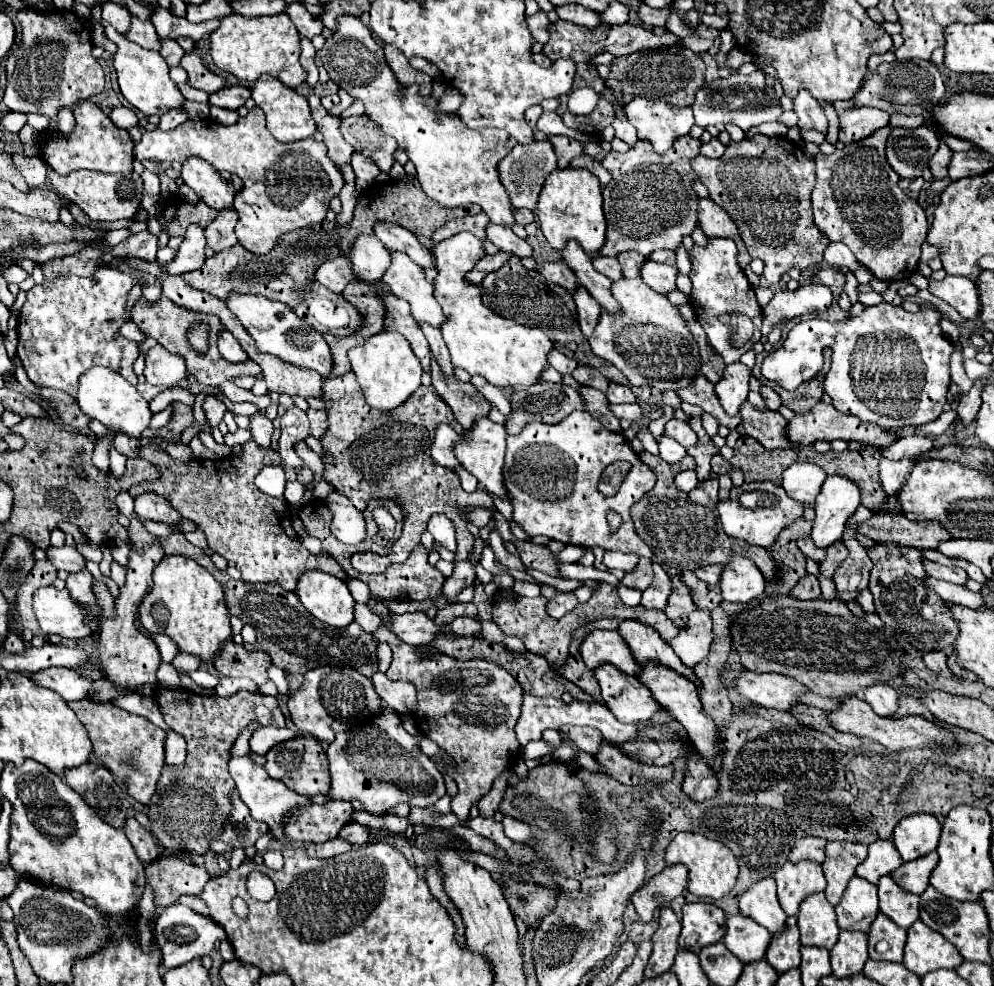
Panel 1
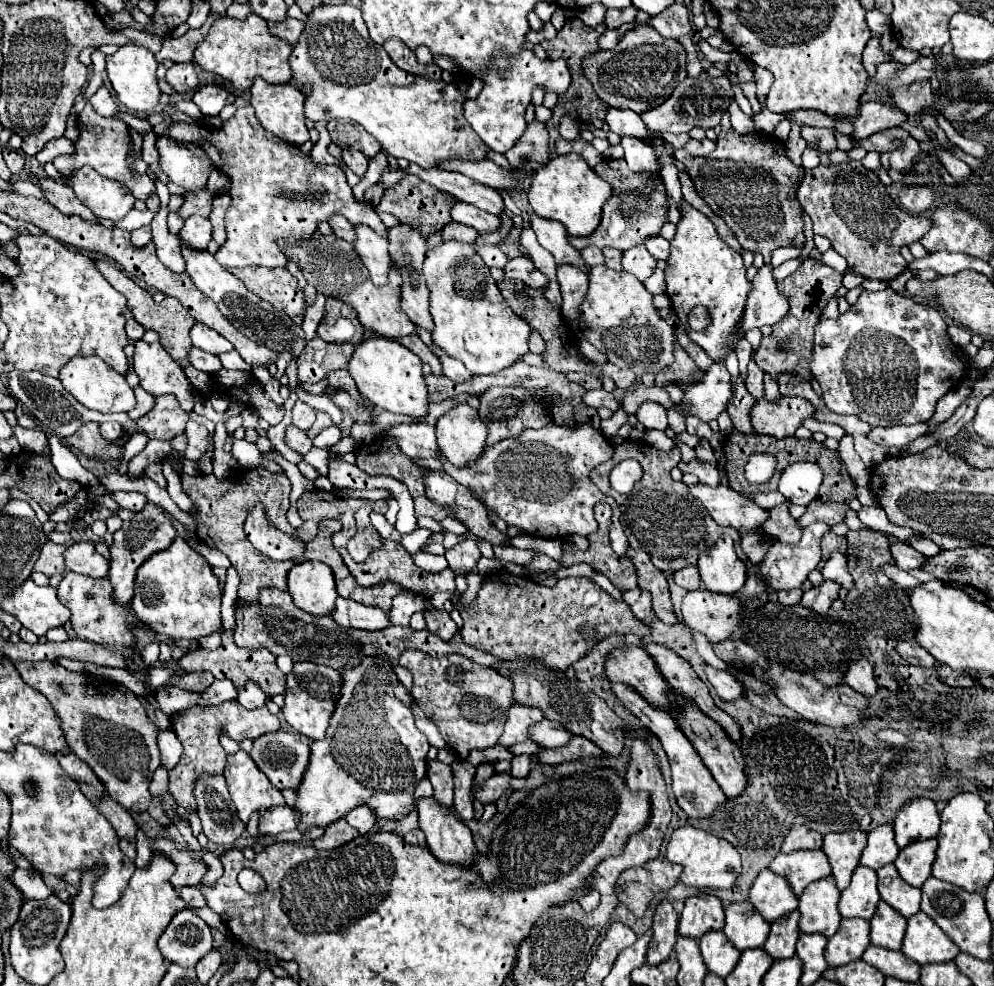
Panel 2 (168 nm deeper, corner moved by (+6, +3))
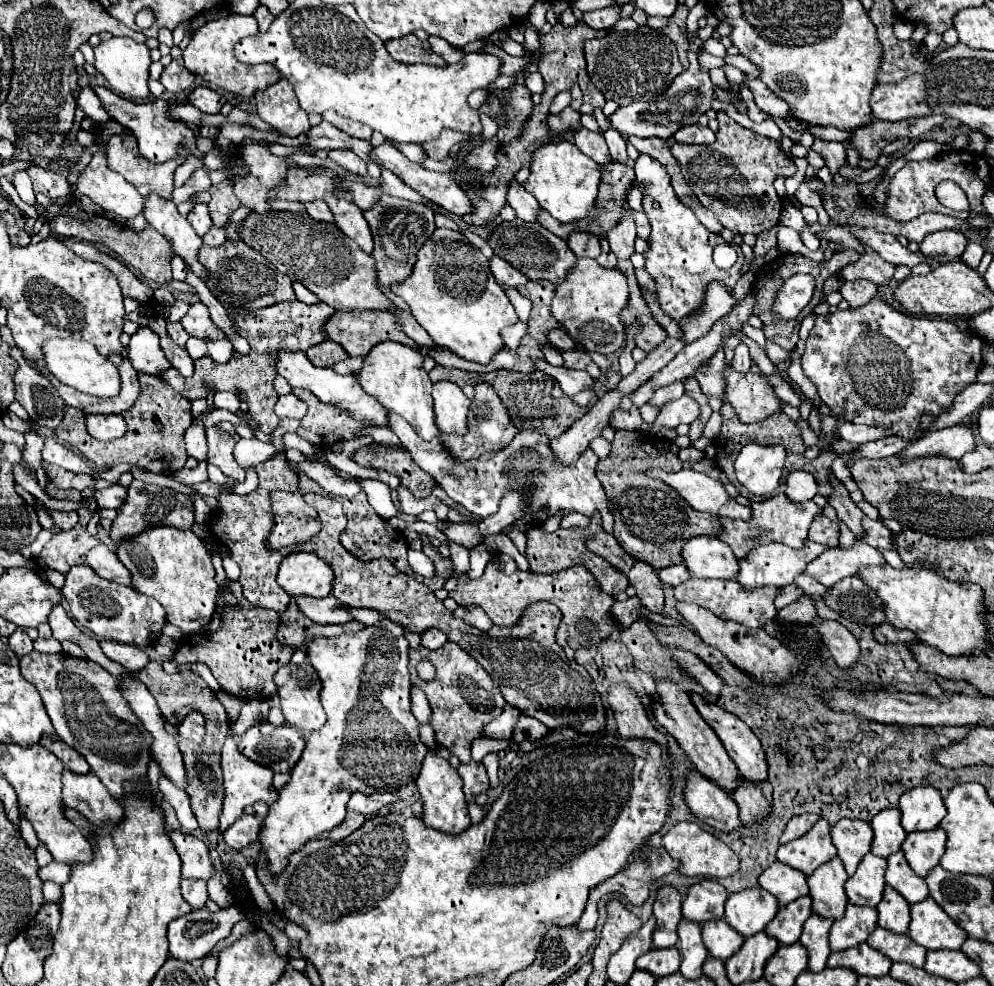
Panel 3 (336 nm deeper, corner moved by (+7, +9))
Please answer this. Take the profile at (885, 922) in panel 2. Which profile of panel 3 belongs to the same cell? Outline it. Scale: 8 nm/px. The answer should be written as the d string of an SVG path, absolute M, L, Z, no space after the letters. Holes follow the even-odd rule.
M886 885L884 897L882 897L882 901L880 901L880 905L876 909L878 909L878 927L888 929L888 931L898 933L898 935L908 933L910 905L890 885Z

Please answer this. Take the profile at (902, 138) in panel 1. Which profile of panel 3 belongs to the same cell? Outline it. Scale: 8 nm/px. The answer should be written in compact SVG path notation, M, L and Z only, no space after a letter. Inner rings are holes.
M812 125L810 133L816 133L822 139L832 139L832 141L842 141L842 143L852 139L854 135L854 131L840 131L836 127L818 127L818 125Z

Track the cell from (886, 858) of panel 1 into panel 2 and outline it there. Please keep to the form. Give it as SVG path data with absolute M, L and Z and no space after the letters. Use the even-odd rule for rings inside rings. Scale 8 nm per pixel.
M883 823L869 833L869 843L861 855L861 865L879 869L887 863L893 863L899 855L899 847L895 843L895 833L891 823Z

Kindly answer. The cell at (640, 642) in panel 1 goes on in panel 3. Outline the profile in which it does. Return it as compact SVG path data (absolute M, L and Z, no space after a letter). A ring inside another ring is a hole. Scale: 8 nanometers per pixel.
M690 691L690 699L692 699L692 703L696 705L696 709L698 709L698 713L702 715L702 719L704 719L704 721L716 731L716 735L720 737L720 741L722 741L724 749L728 751L730 759L736 763L740 775L746 777L746 779L750 779L750 781L762 781L762 779L766 779L766 773L768 773L766 757L764 757L762 745L760 745L758 737L752 733L752 729L750 729L742 719L738 719L734 713L730 713L730 711L718 707L718 705L714 705L714 703L708 703L702 695L698 695L698 693L694 693L694 691Z

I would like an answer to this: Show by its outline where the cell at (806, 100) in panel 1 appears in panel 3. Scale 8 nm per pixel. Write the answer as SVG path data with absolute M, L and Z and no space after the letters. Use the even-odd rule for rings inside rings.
M814 137L812 151L816 151L826 161L826 167L830 169L832 175L836 175L838 167L846 161L844 143L840 143L840 141L824 141L820 137Z

